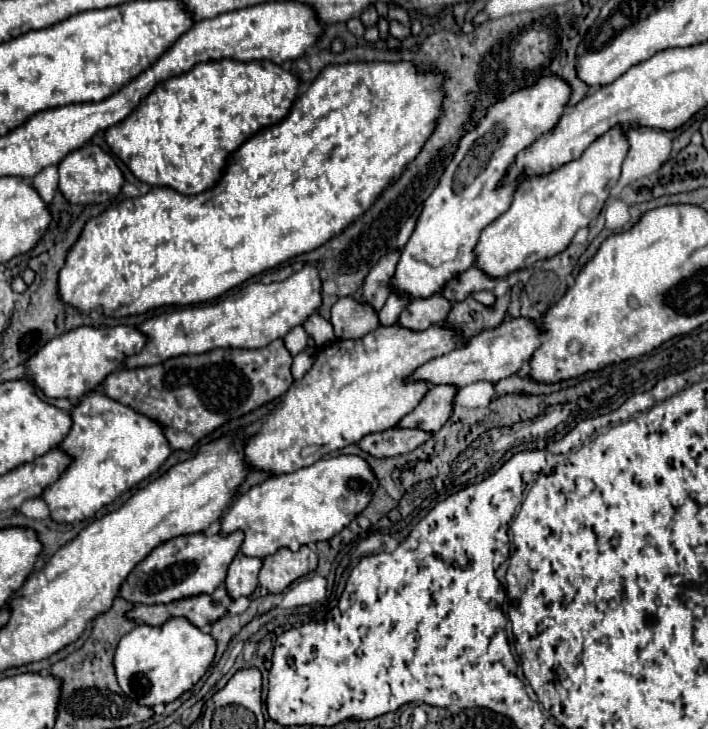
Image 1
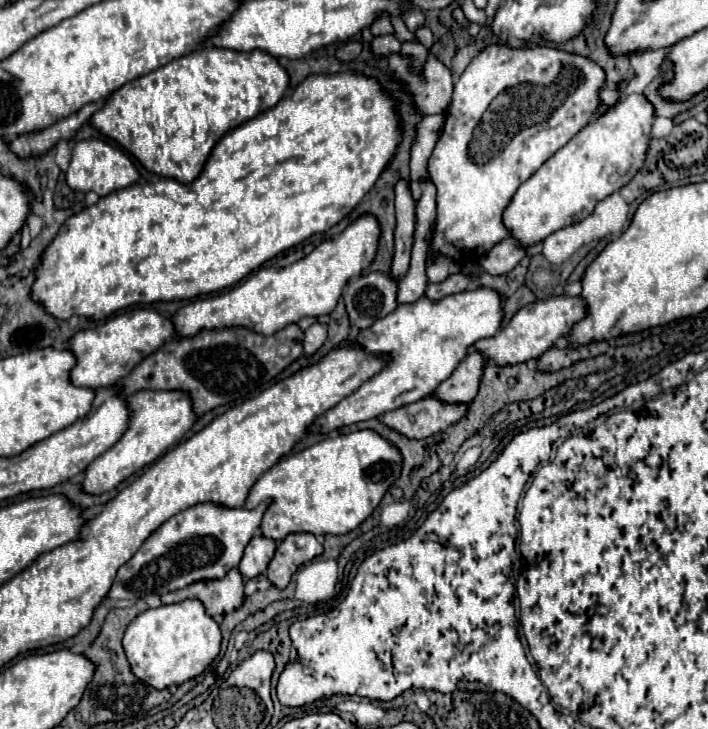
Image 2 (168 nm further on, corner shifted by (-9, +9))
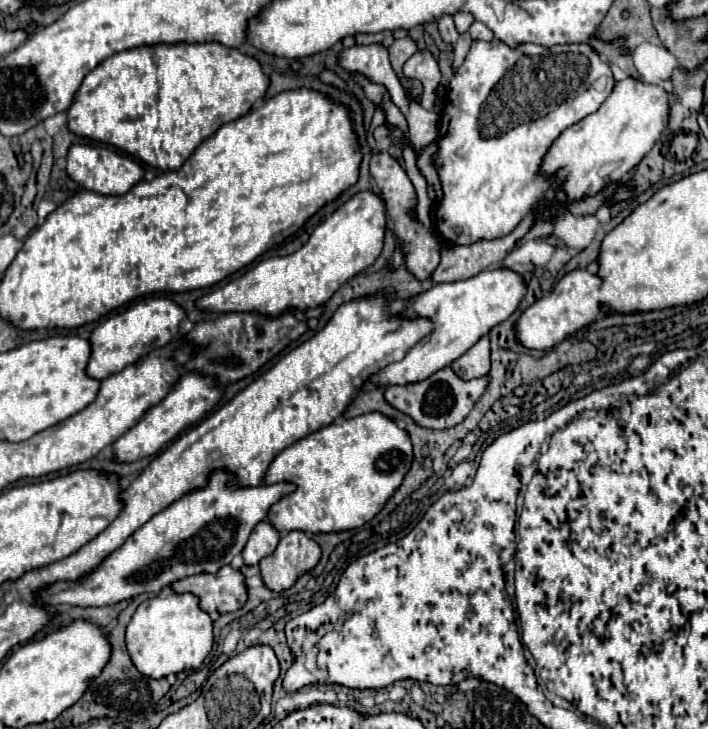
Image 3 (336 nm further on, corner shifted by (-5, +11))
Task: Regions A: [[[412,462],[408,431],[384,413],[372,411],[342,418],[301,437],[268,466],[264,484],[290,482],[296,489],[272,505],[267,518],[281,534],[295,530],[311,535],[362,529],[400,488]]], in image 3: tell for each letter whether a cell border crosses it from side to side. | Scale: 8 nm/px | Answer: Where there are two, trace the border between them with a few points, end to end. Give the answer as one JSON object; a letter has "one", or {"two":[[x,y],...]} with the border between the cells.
{"A":"one"}

